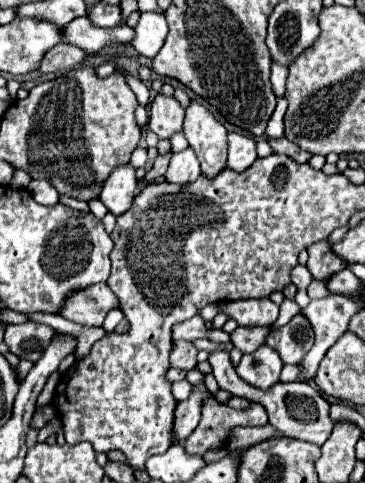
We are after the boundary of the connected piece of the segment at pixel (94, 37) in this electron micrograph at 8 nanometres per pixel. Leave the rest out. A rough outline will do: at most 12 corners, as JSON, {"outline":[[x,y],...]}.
{"outline":[[89,16],[61,30],[63,42],[95,54],[109,44],[129,44],[135,28],[101,28]]}

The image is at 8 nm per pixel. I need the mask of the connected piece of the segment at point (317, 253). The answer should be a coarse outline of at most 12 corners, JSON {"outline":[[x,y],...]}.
{"outline":[[327,240],[309,246],[307,268],[325,280],[347,262]]}

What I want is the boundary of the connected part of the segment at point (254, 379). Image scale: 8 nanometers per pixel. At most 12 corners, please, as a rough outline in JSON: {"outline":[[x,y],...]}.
{"outline":[[263,344],[243,354],[237,374],[253,388],[279,382],[283,362]]}

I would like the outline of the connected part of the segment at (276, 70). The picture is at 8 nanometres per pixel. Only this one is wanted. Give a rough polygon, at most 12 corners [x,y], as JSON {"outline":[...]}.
{"outline":[[271,64],[271,84],[285,98],[287,68]]}

